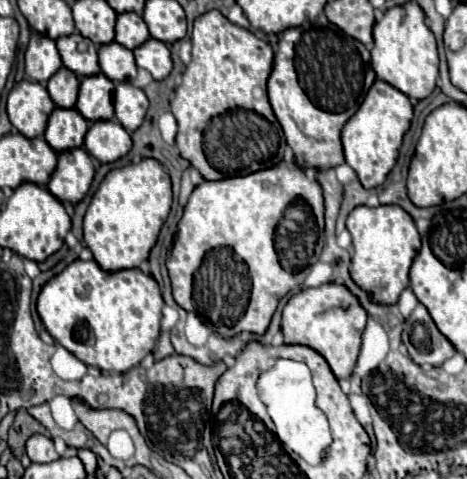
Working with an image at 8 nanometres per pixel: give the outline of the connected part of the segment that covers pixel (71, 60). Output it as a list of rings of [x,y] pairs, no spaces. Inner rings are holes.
[[[72,33],[68,37],[60,37],[56,43],[64,67],[76,73],[80,79],[100,73],[98,47],[90,39],[82,37],[80,33]]]

